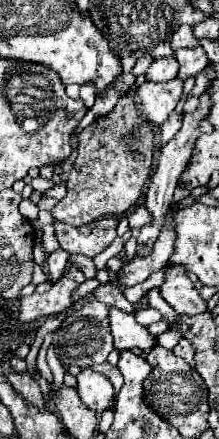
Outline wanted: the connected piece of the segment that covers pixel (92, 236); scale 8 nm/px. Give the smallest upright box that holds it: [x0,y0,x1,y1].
[55,217,117,257]

